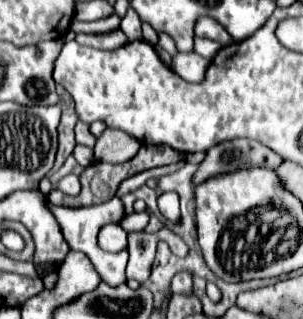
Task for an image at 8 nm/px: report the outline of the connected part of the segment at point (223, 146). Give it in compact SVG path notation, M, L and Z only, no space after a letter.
M237 138L219 142L217 146L209 148L205 160L199 164L193 184L203 184L209 178L245 170L245 168L271 168L275 170L283 162L281 156L271 152L267 146L259 144L257 140Z

